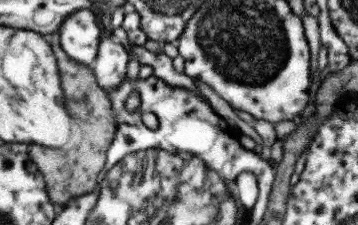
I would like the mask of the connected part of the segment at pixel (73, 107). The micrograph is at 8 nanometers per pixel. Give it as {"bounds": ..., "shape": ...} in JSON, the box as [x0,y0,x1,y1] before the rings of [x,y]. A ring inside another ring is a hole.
{"bounds":[31,30,117,208],"shape":[[[60,30],[49,36],[55,52],[58,69],[61,71],[62,87],[65,89],[66,109],[80,127],[80,137],[86,141],[76,141],[70,148],[46,148],[32,144],[31,156],[48,184],[49,196],[58,208],[70,200],[97,192],[100,187],[102,171],[107,163],[110,146],[117,136],[117,120],[113,109],[113,99],[106,89],[98,85],[92,70],[85,64],[76,62],[62,49],[59,39]]]}

